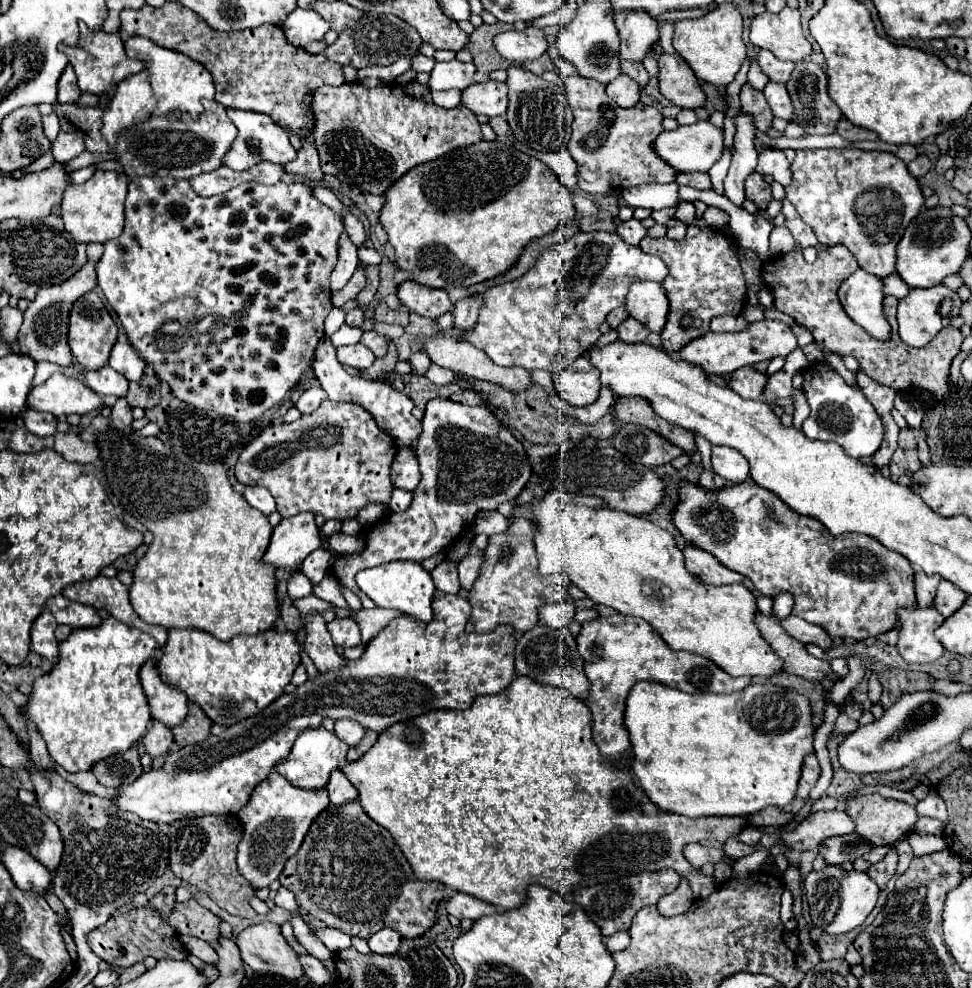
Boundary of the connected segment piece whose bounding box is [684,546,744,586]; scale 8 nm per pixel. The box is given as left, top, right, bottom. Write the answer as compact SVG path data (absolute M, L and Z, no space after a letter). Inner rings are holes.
M694 546L684 548L684 558L686 558L686 568L706 584L730 586L730 584L740 584L744 580L742 574L728 570L712 554L704 550L696 550Z

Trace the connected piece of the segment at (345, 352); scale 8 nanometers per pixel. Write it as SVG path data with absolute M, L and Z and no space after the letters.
M358 342L354 346L340 346L338 348L338 362L342 362L344 366L366 370L372 366L374 360L376 360L376 356L362 342Z

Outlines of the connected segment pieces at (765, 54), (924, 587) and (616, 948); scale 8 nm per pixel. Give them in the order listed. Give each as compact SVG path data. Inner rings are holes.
M760 50L758 52L758 62L760 62L762 72L770 80L776 80L776 82L788 82L790 74L794 70L794 64L792 62L784 62L784 60L776 58L770 50Z
M920 570L914 572L914 590L916 590L916 602L918 606L932 606L932 598L936 594L936 586L938 586L940 578L928 576L928 574L920 574Z
M624 932L624 934L612 934L612 938L606 938L606 948L610 952L620 952L620 950L626 950L628 944L630 944L630 934Z

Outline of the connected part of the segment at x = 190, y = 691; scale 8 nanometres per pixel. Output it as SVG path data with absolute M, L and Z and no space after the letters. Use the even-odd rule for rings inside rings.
M170 628L158 670L164 682L176 682L188 700L194 700L214 724L228 728L272 704L290 684L298 664L300 646L290 630L278 632L270 628L258 636L240 634L222 642L204 630Z

